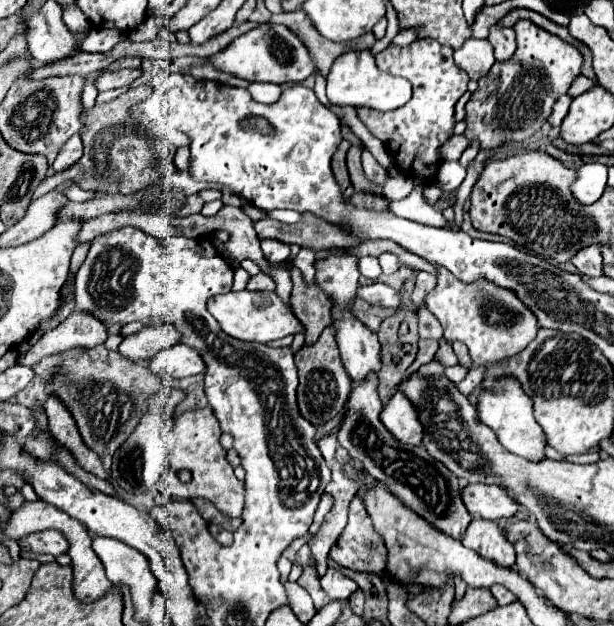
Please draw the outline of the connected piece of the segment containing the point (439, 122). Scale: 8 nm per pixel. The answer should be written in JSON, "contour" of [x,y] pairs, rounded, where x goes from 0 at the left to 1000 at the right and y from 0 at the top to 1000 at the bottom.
{"contour":[[[682,61],[666,73],[630,73],[611,89],[614,105],[637,121],[663,125],[673,134],[673,157],[660,169],[637,177],[609,174],[607,179],[596,171],[580,173],[585,192],[601,204],[607,217],[614,217],[630,233],[643,265],[660,281],[686,284],[692,291],[702,291],[718,265],[712,236],[738,214],[738,176],[751,150],[761,147],[764,121],[738,99],[738,83],[741,80],[705,67],[705,61]]]}

